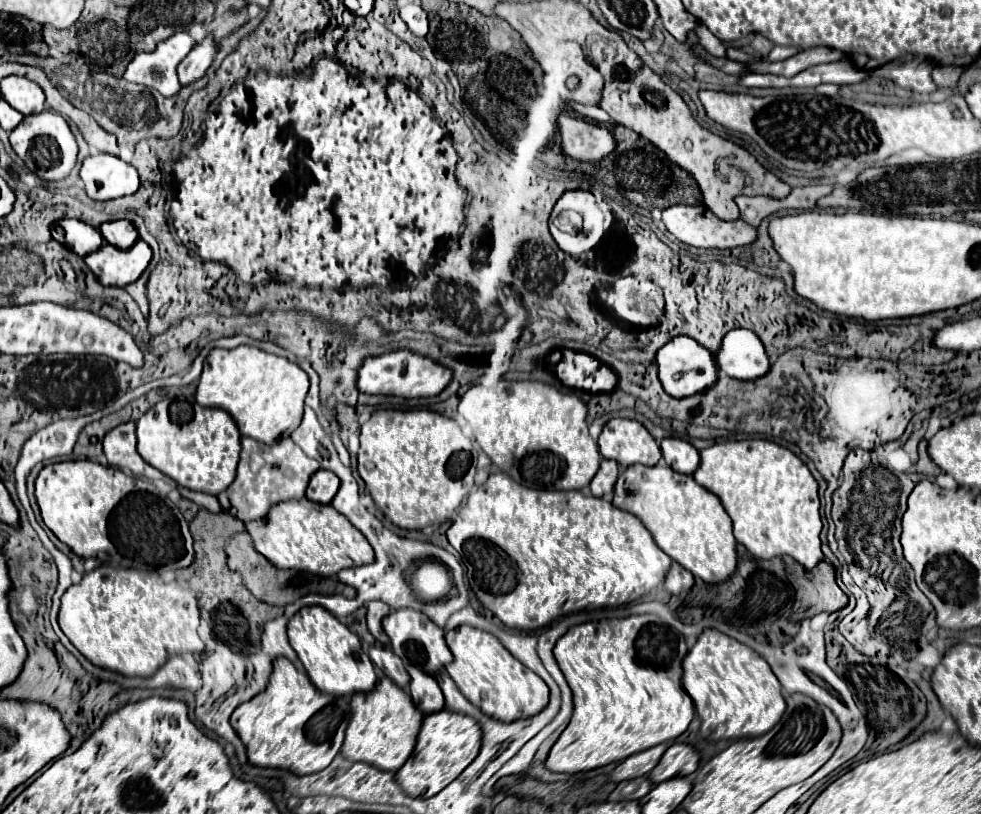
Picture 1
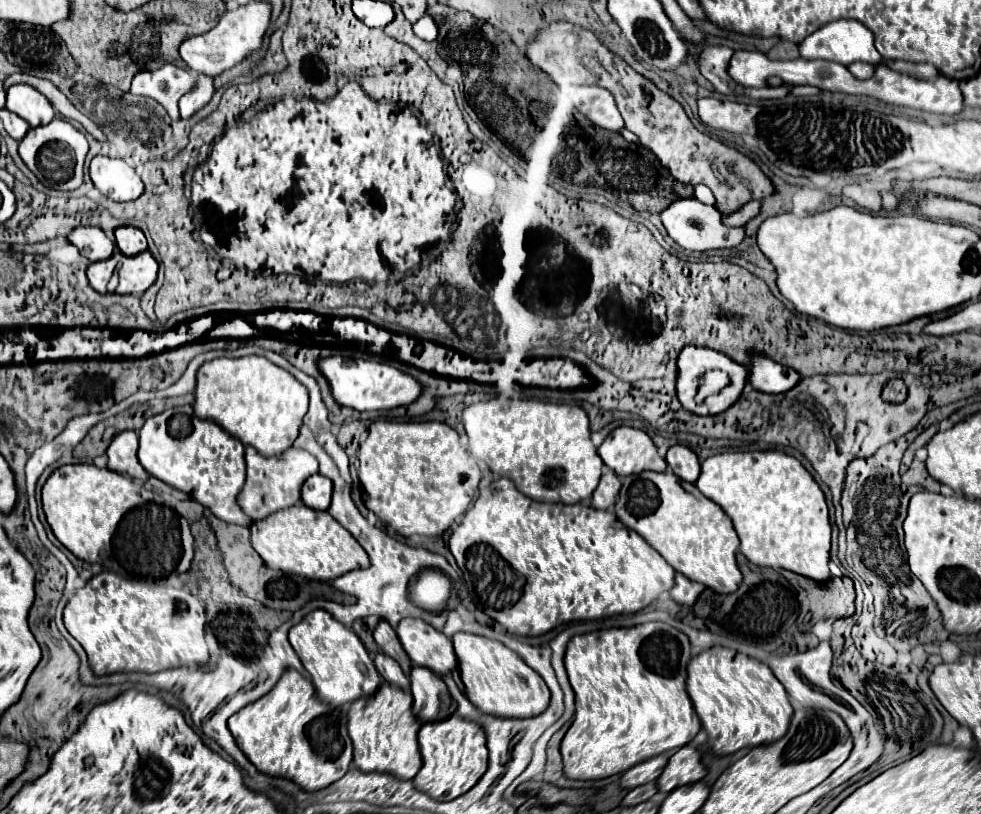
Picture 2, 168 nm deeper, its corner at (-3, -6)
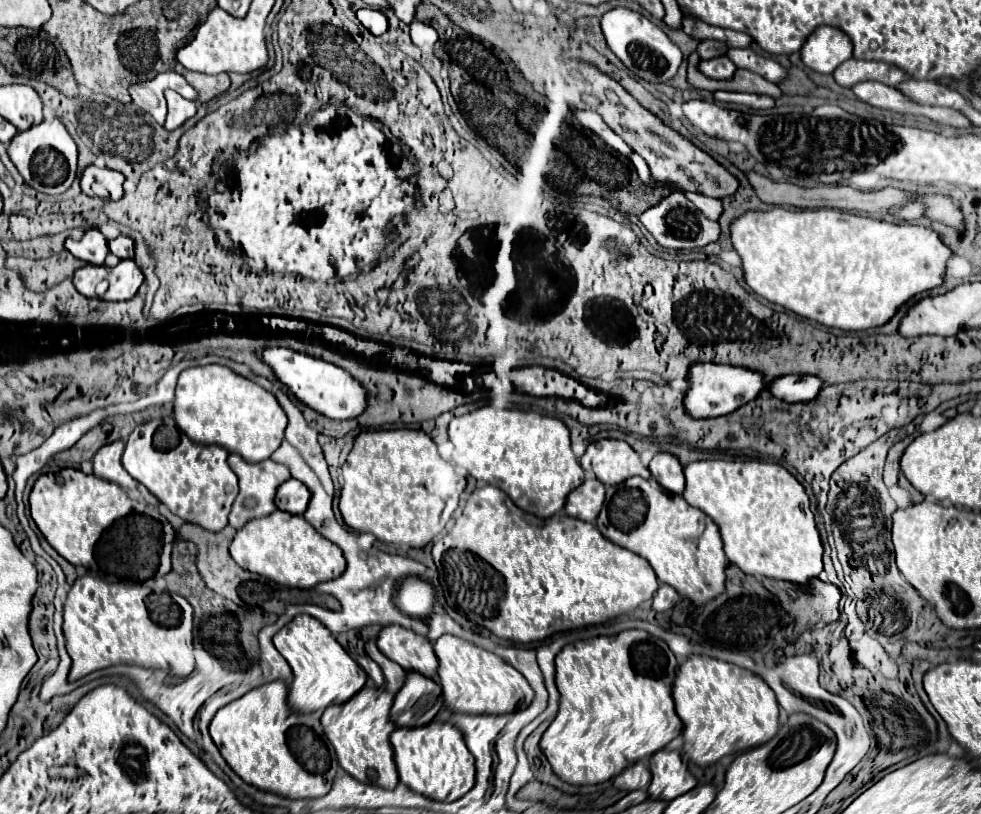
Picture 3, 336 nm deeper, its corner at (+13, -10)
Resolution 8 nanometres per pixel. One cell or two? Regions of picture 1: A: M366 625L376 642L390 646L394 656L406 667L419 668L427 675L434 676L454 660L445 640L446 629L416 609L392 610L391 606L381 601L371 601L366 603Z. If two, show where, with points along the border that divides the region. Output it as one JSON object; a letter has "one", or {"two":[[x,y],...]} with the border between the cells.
{"A":{"two":[[392,610],[381,620],[381,628],[390,645]]}}

